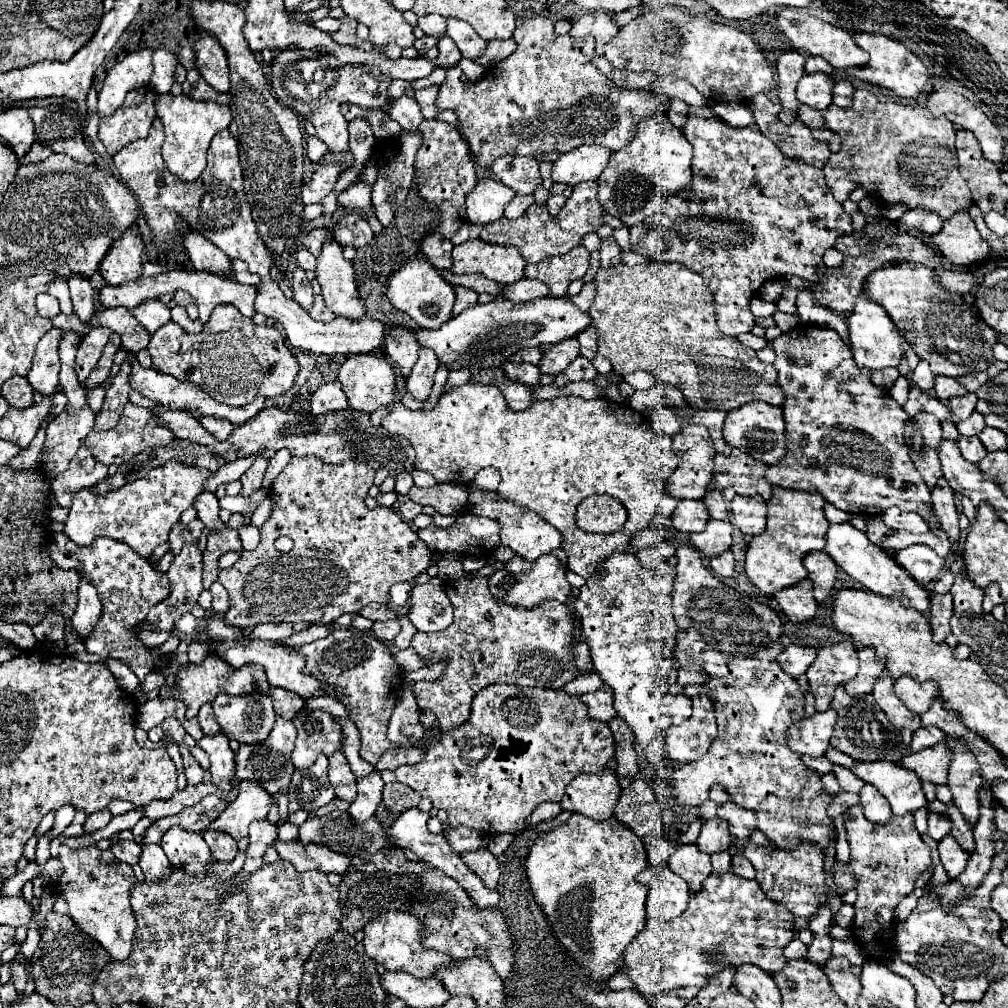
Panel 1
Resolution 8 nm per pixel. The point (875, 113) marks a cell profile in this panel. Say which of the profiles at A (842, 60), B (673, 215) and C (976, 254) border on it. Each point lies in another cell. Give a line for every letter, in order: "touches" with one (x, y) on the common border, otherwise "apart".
A: apart
B: touches (827, 186)
C: touches (956, 212)

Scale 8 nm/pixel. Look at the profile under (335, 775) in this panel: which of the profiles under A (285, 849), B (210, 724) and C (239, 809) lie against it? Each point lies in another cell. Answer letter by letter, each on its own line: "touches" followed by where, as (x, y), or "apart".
A: apart
B: apart
C: apart

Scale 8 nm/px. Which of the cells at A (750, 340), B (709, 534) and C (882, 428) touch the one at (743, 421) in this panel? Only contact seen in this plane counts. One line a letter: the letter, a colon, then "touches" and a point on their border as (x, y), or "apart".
A: apart
B: apart
C: touches (785, 437)

